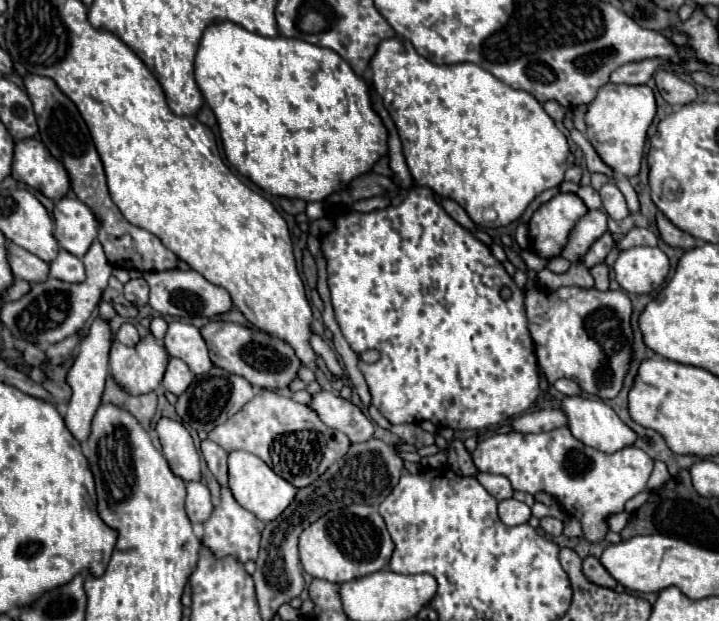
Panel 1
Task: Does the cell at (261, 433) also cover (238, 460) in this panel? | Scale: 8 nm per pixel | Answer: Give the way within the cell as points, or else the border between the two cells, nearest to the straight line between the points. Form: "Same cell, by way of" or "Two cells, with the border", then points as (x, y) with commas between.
Two cells, with the border (228, 454), (233, 451), (246, 451), (247, 453), (257, 455), (277, 475), (284, 477), (289, 483), (298, 487), (298, 489)

